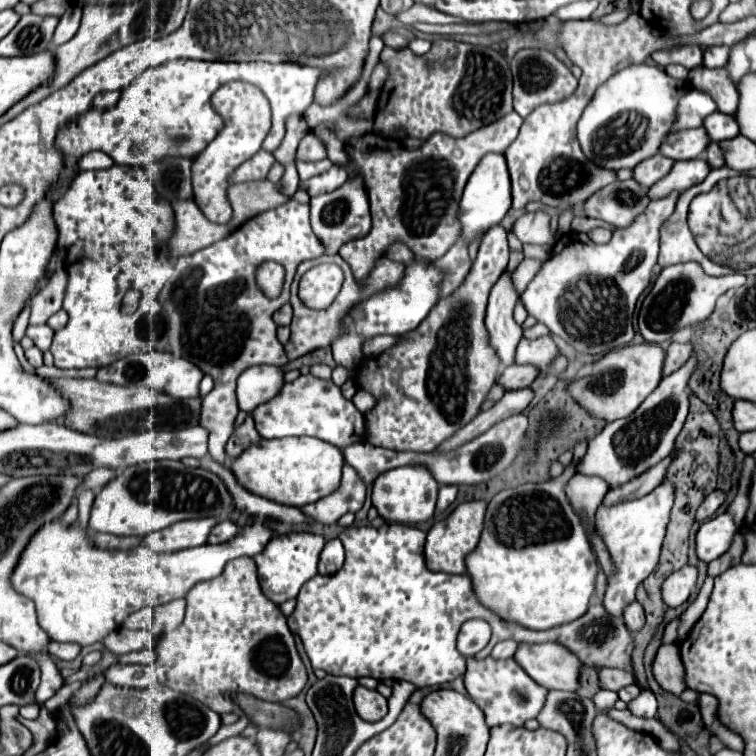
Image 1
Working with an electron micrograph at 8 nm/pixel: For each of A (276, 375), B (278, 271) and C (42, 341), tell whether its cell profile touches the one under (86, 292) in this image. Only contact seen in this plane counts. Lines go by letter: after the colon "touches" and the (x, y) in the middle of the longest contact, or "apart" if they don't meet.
A: touches (243, 371)
B: touches (283, 280)
C: touches (52, 340)

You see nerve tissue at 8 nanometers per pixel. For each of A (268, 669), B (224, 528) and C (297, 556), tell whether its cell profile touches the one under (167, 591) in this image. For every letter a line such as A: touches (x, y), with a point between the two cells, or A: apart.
A: touches (219, 574)
B: touches (224, 541)
C: touches (263, 548)

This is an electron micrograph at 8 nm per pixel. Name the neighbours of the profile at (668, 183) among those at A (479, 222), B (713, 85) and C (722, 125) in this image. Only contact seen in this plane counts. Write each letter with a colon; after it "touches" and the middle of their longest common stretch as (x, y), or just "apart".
A: apart
B: apart
C: apart

